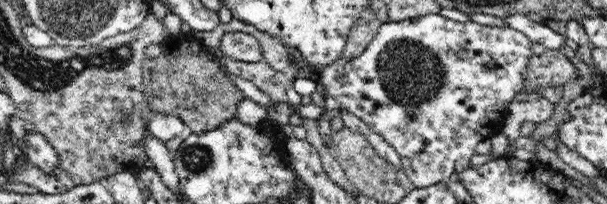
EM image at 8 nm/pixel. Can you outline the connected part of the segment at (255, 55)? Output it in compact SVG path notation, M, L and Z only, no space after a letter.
M225 32L220 39L219 48L225 56L237 61L255 63L263 59L261 44L250 33Z

